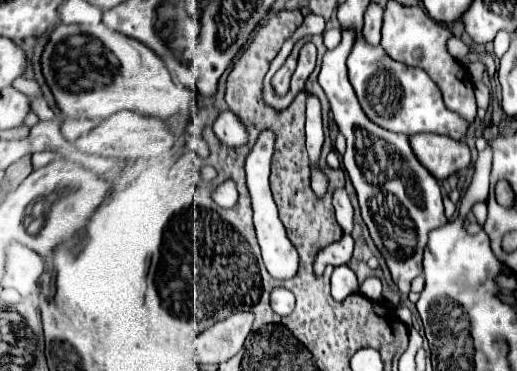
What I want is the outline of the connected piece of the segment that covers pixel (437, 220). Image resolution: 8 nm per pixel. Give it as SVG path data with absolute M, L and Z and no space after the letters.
M342 30L340 44L334 50L326 52L322 58L318 84L326 92L330 112L340 134L344 134L346 138L346 154L342 164L354 184L362 220L368 226L376 248L384 256L386 266L400 294L408 294L410 282L418 274L422 274L422 256L430 230L446 224L442 194L438 180L418 162L406 134L386 132L378 128L374 122L366 120L366 116L362 116L362 110L358 108L358 100L346 72L346 58L356 42L354 36L354 30Z

